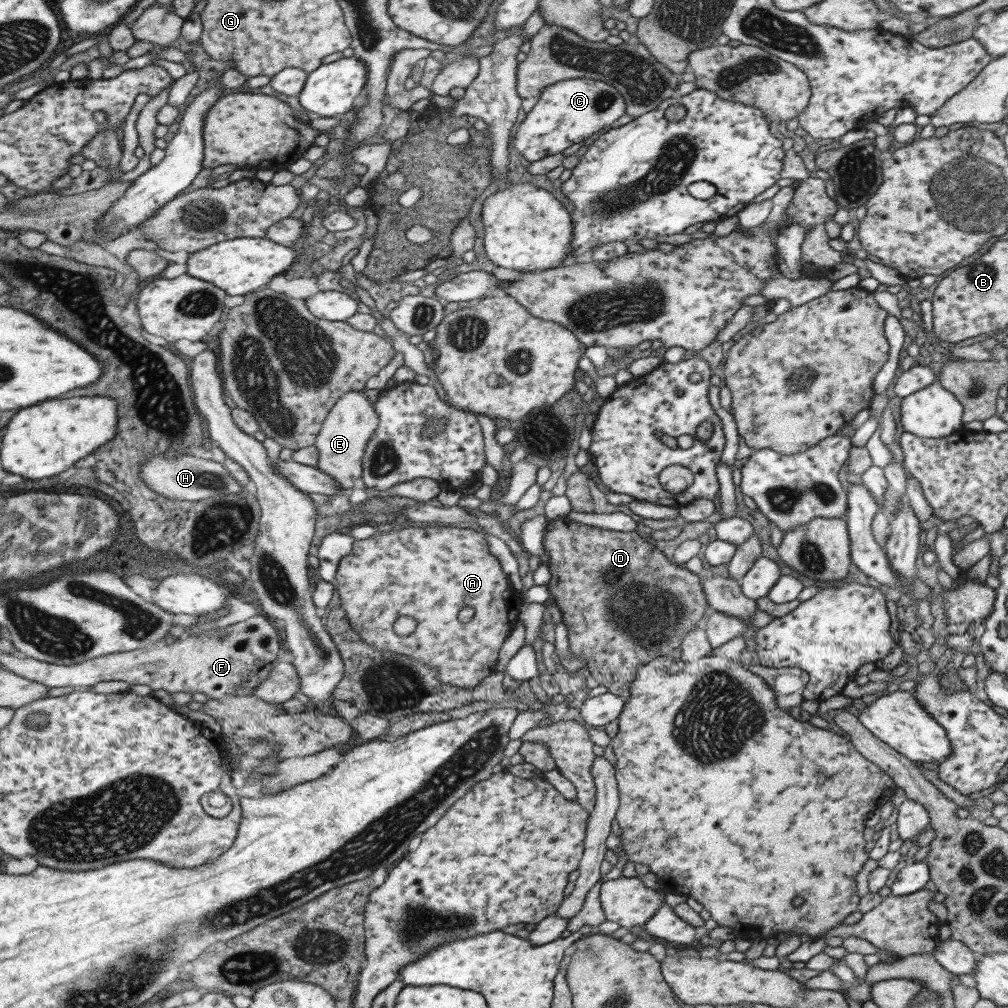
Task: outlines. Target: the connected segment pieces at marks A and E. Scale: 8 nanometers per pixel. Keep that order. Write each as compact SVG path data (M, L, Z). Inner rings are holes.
M436 524L435 527L419 527L419 526L403 526L396 531L383 531L375 533L368 538L362 540L355 540L351 545L351 552L347 556L343 556L338 560L337 569L333 581L337 596L339 596L340 606L345 613L345 618L349 621L350 627L358 633L359 638L367 644L372 644L372 647L377 650L388 650L389 653L396 652L397 654L404 654L407 658L412 658L421 664L426 664L429 668L437 670L437 678L443 684L455 685L459 688L473 689L480 680L483 680L488 674L491 674L495 669L495 661L499 648L503 644L503 640L507 638L514 626L517 618L518 607L521 604L519 593L513 590L509 583L505 582L505 576L501 572L501 563L496 556L490 554L488 549L486 536L483 530L472 527L456 528L453 526L446 526L444 524ZM469 606L473 608L473 617L468 622L460 622L457 619L457 612ZM399 616L409 616L415 621L415 630L407 636L399 636L393 632L393 623Z
M351 389L344 392L329 409L321 423L319 433L312 445L317 450L315 468L325 476L331 477L342 493L348 493L359 483L362 472L363 450L371 434L377 429L379 419L372 403L365 399L363 390Z

